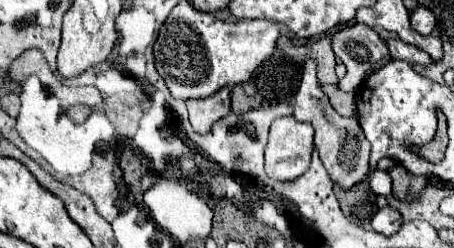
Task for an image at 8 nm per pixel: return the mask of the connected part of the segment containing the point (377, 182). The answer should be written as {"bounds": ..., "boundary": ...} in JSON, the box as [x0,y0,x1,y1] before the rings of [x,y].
{"bounds":[369,172,393,196],"boundary":[[[377,172],[373,174],[373,178],[369,180],[369,186],[375,194],[383,194],[383,196],[389,196],[391,190],[393,190],[393,180],[389,176],[389,172]]]}

